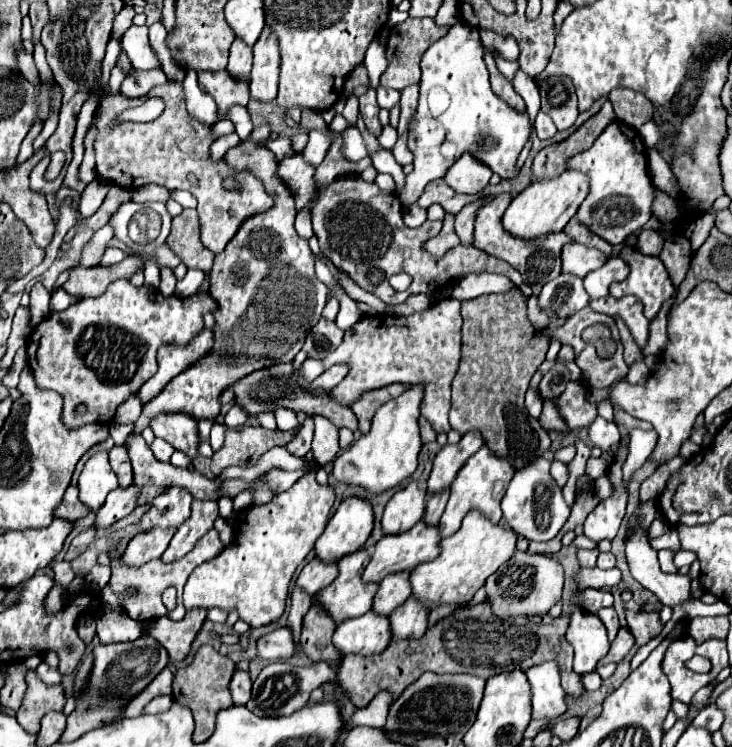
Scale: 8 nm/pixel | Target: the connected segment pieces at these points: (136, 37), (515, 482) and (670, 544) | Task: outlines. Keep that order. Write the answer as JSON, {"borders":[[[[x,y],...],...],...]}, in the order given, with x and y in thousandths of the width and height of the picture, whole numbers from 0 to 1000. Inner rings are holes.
{"borders":[[[[178,35],[167,51],[167,64],[172,67],[175,78],[180,80],[183,94],[221,91],[216,75],[205,64],[202,35]]],[[[732,616],[732,621],[721,621],[721,627],[708,629],[686,667],[689,699],[708,718],[716,718],[721,723],[746,726],[746,723],[757,720],[779,691],[779,680],[773,677],[773,672],[768,667],[765,651],[754,643],[749,627],[751,627],[751,616]]],[[[915,707],[915,710],[913,710],[907,718],[902,718],[902,720],[888,720],[888,728],[891,728],[891,734],[896,734],[896,736],[904,736],[904,734],[913,734],[913,736],[921,736],[921,739],[929,736],[929,723],[926,723],[926,715],[923,715],[921,707]]]]}

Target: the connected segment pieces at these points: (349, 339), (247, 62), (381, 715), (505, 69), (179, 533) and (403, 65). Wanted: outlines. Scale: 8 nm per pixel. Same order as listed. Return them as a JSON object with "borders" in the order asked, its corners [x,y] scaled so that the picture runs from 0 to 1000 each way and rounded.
{"borders":[[[[609,399],[596,404],[590,412],[579,418],[568,418],[560,423],[533,423],[533,420],[519,420],[519,428],[514,423],[495,423],[481,439],[473,442],[470,458],[459,466],[459,471],[451,474],[451,479],[443,482],[443,487],[473,487],[475,503],[451,522],[451,533],[467,544],[484,541],[495,527],[530,517],[536,511],[557,511],[579,517],[579,531],[574,545],[574,554],[590,568],[596,580],[616,576],[612,568],[612,552],[615,552],[615,511],[626,495],[626,482],[628,482],[628,404],[623,399]]],[[[322,51],[314,62],[314,80],[311,80],[311,91],[317,104],[322,107],[342,107],[342,96],[344,96],[344,64],[339,59],[333,59],[328,51]]],[[[522,924],[511,932],[511,937],[500,945],[500,948],[489,948],[484,950],[481,961],[475,964],[478,972],[511,972],[511,975],[522,975],[527,967],[527,956],[530,956],[530,945],[536,942],[536,932],[527,929],[530,924]]],[[[675,70],[675,78],[678,78],[678,88],[680,88],[680,94],[694,104],[694,107],[699,107],[702,102],[705,102],[705,96],[708,96],[708,83],[702,80],[702,83],[694,83],[694,80],[689,80],[683,72],[678,72]]],[[[265,669],[262,691],[240,710],[232,723],[227,739],[219,744],[221,752],[238,752],[254,744],[262,731],[292,707],[292,696],[298,693],[298,672],[295,669]]],[[[557,24],[551,31],[537,36],[527,56],[527,78],[530,78],[530,91],[519,102],[519,115],[549,120],[560,112],[574,110],[574,78],[577,72],[604,48],[609,48],[615,35],[598,35],[593,24]]]]}

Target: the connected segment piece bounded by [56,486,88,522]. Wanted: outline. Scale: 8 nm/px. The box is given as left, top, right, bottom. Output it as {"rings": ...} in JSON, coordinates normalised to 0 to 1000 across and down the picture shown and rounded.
{"rings":[[[96,651],[87,661],[87,669],[85,669],[82,680],[77,683],[77,691],[101,699],[101,696],[107,696],[117,688],[120,688],[120,680],[115,680],[115,675],[109,675],[109,669],[107,669],[107,653]]]}

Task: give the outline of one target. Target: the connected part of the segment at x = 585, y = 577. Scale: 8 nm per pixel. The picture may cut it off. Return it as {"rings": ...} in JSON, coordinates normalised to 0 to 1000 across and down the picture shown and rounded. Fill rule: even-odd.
{"rings":[[[792,760],[787,768],[790,787],[836,787],[847,779],[850,766],[844,760],[820,763],[820,760]]]}

